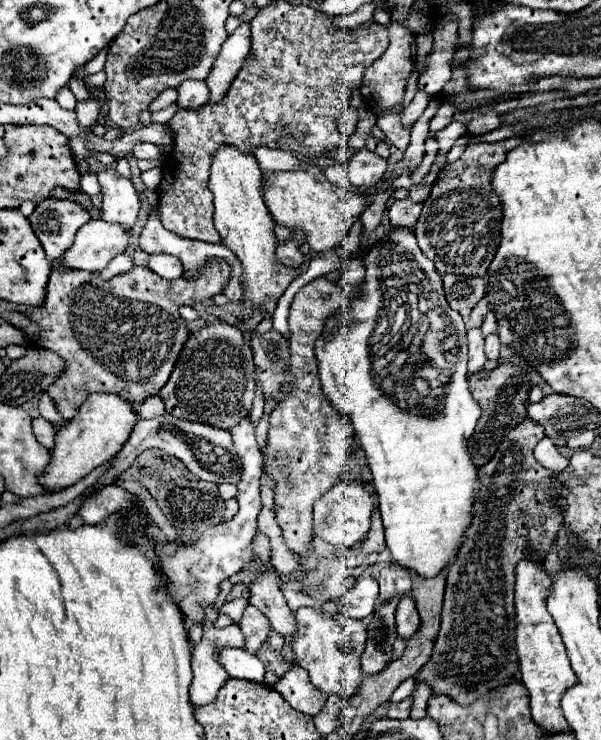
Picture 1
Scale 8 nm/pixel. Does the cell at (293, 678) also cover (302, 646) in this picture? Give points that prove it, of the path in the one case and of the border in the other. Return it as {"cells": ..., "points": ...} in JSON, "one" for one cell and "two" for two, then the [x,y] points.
{"cells":"two","points":[[295,664],[305,669],[305,672],[308,672],[310,676],[312,685],[315,685],[316,689],[319,689],[327,696]]}

